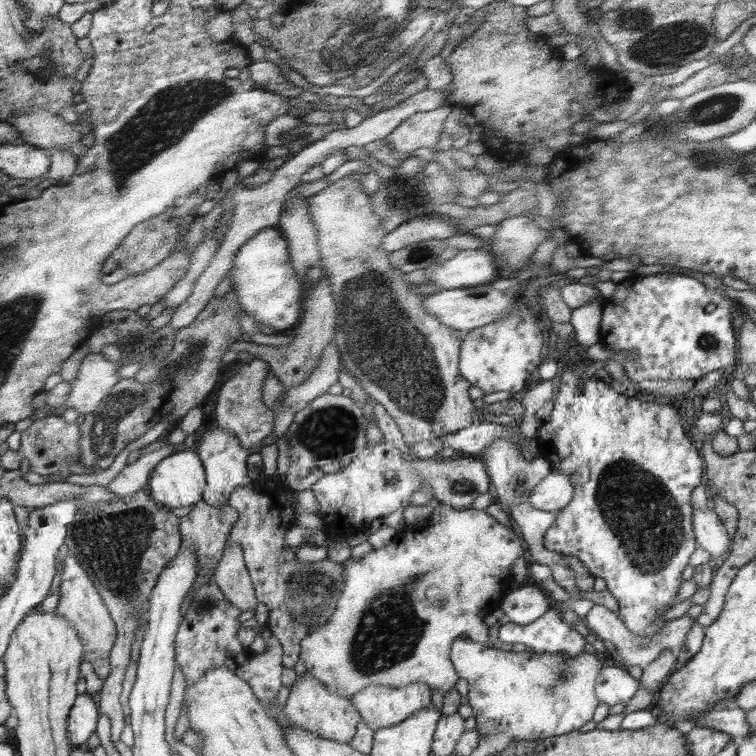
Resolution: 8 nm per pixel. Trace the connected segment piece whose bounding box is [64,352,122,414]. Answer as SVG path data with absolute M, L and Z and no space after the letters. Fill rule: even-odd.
M101 352L87 354L71 382L66 408L74 408L78 414L91 413L119 381L116 370L120 366L120 361L108 361Z

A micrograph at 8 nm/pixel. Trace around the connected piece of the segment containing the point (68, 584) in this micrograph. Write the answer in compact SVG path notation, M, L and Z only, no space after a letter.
M67 554L62 562L61 583L59 584L60 599L55 610L56 614L67 617L82 638L83 659L94 667L94 672L102 680L110 675L110 652L114 647L117 628L103 598L94 586L88 573L80 566L76 556Z

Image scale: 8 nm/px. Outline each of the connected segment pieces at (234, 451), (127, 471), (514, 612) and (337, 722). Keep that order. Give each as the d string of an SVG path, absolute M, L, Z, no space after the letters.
M209 427L207 432L195 442L193 448L202 458L206 469L207 488L203 492L203 501L214 508L222 508L229 504L228 499L231 492L236 487L250 486L250 477L248 477L247 457L252 453L240 444L239 438L235 434L226 432L216 427Z
M167 443L166 446L141 456L132 464L126 465L106 488L117 494L118 498L131 497L140 489L146 489L148 479L154 467L179 449L179 446Z
M521 584L517 590L509 592L503 598L500 610L504 612L505 620L524 626L544 616L551 609L549 599L550 596L536 584Z
M308 671L298 676L295 684L290 688L290 697L285 704L286 714L295 722L296 727L306 729L310 733L327 737L336 742L350 742L358 734L359 724L363 717L353 704L351 697L336 697L336 693L328 690L328 686L322 685L316 677L312 677Z

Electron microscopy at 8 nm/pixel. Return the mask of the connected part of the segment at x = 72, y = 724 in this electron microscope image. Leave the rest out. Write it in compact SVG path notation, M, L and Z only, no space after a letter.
M86 692L75 701L75 707L70 713L70 722L67 724L72 746L84 745L84 742L94 734L98 708L95 694L90 695Z

